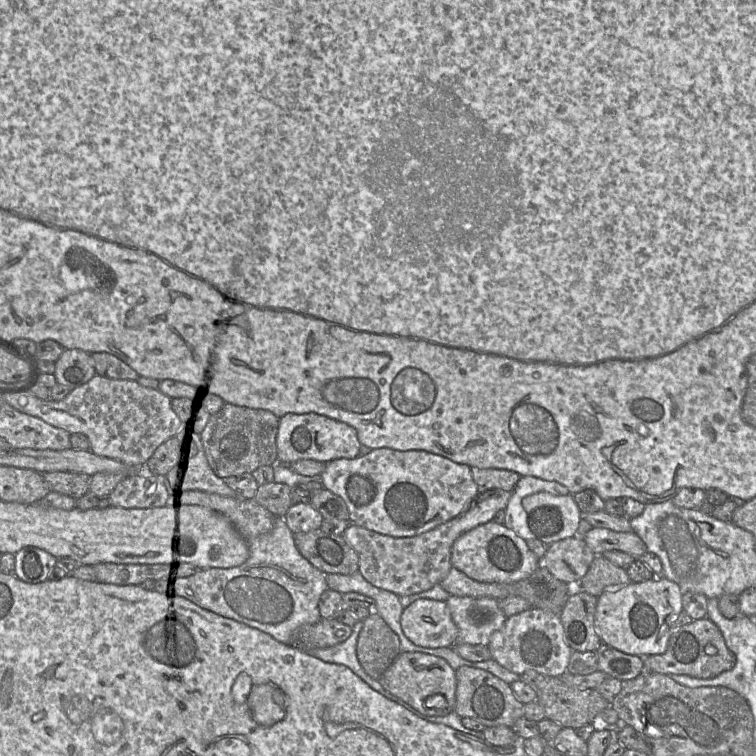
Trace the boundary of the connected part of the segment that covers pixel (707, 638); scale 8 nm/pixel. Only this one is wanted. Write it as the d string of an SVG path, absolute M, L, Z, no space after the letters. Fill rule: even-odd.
M707 617L693 620L673 632L663 654L640 657L644 659L645 671L666 675L688 675L698 679L714 678L731 670L736 663L736 656L727 648L721 631Z

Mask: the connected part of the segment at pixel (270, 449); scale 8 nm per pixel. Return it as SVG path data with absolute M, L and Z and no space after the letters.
M226 403L213 414L213 421L206 432L215 474L223 479L252 473L257 468L278 462L277 433L279 417L266 409L254 409Z

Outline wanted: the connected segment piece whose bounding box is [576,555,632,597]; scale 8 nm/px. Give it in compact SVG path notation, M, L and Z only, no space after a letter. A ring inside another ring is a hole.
M596 555L576 590L598 597L606 590L618 589L630 583L632 581L626 570L614 565L602 555Z

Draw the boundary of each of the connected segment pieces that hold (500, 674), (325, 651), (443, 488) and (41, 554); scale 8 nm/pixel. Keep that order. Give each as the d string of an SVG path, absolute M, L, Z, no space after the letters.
M276 517L269 532L251 539L248 544L249 557L242 565L232 568L206 568L191 578L177 581L180 597L189 598L203 609L257 628L283 644L292 645L294 632L299 627L315 624L321 619L318 604L325 590L330 588L341 594L358 592L373 600L373 611L379 614L399 637L401 652L420 652L441 657L454 670L462 666L486 670L508 684L521 680L520 675L507 670L493 659L482 662L468 661L460 657L453 647L422 647L415 645L405 636L400 624L404 608L421 598L446 601L450 594L440 584L424 592L398 596L374 586L359 571L350 575L325 574L300 553L295 544L294 533L282 517Z
M357 621L354 627L352 627L351 635L344 642L327 648L309 649L306 651L309 652L311 655L321 659L322 661L347 666L373 690L377 691L378 693L382 694L383 696L394 702L401 704L404 703L395 695L385 690L378 680L370 677L359 663L356 654L356 643L362 627L362 621Z
M377 448L372 449L364 456L358 456L353 459L339 458L324 463L326 463L325 469L320 474L324 488L332 491L345 501L349 512L349 521L355 525L393 537L411 537L432 530L460 515L479 494L478 487L471 474L471 467L466 464L455 463L448 458L424 450L400 451L391 448Z
M24 547L14 554L15 566L12 572L18 579L29 584L48 580L50 570L56 565L57 558L36 547Z

